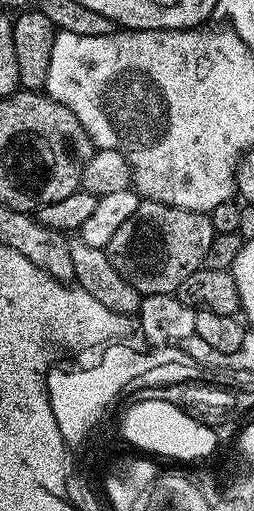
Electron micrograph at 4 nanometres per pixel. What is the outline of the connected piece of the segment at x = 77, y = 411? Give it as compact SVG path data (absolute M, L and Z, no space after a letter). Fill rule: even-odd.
M117 342L109 344L99 353L100 361L89 368L76 368L67 372L64 368L49 367L48 397L50 406L54 410L54 422L58 422L58 430L62 430L62 441L65 444L78 444L80 448L86 446L96 450L98 442L106 436L106 428L124 420L128 414L112 414L118 408L118 402L130 400L136 392L130 388L180 380L194 376L194 382L204 374L213 372L211 367L194 362L190 354L183 352L178 346L152 346L149 352L139 352L136 348L128 348L127 343ZM104 352L104 353L103 353Z

